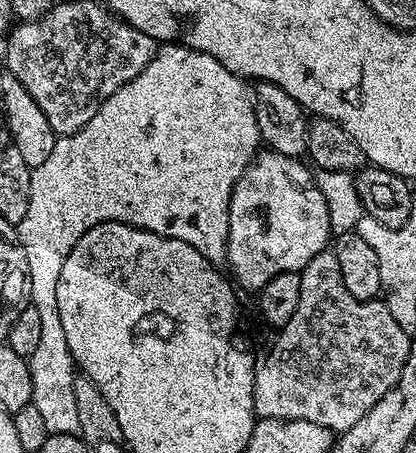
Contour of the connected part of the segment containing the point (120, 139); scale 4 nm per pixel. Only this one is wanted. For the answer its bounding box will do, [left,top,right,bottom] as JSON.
[16,42,259,435]

